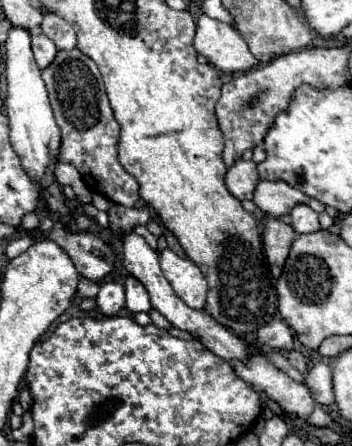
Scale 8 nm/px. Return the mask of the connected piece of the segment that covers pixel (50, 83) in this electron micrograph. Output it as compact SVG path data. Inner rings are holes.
M77 48L71 52L61 50L61 56L57 56L55 62L45 68L45 86L57 126L61 130L57 160L75 166L91 192L103 194L111 202L123 206L135 206L139 200L139 182L117 160L119 124L109 106L97 64Z

